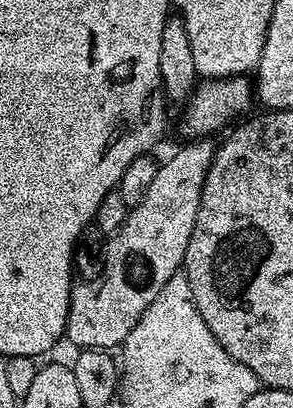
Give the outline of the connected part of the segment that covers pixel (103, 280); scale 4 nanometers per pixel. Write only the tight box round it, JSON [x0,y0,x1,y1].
[65,139,215,350]

